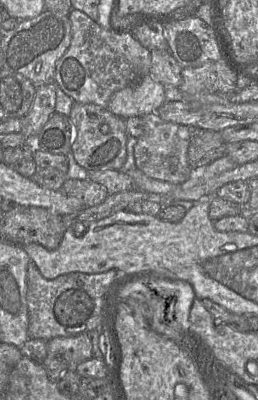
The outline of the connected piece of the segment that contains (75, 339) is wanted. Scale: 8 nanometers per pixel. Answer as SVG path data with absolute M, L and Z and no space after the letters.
M89 333L54 337L47 341L48 353L59 353L68 362L69 368L93 357Z

